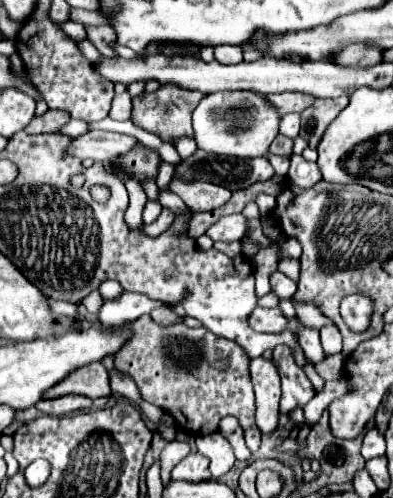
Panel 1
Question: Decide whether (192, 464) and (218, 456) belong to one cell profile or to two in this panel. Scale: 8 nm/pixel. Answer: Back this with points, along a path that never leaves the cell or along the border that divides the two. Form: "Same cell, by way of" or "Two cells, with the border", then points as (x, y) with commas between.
Two cells, with the border (198, 452), (202, 454), (203, 457), (206, 457), (209, 460), (209, 469), (213, 474), (214, 480)

